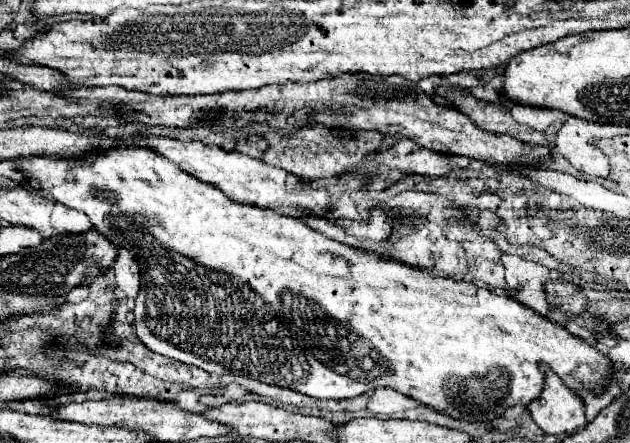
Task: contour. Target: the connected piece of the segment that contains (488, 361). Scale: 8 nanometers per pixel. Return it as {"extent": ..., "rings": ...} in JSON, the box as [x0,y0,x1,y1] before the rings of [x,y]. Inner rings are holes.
{"extent":[16,146,614,422],"rings":[[[116,146],[116,150],[108,150],[104,158],[88,158],[88,162],[84,162],[84,158],[80,158],[80,162],[56,162],[56,158],[20,158],[16,160],[16,164],[22,166],[24,176],[28,176],[30,182],[40,182],[42,192],[52,194],[56,202],[84,212],[94,224],[94,228],[104,234],[114,246],[134,252],[142,270],[142,284],[134,306],[134,326],[140,342],[156,354],[198,366],[208,374],[240,374],[280,388],[290,388],[312,398],[326,400],[356,398],[376,388],[392,388],[422,406],[428,406],[456,420],[462,418],[466,422],[486,422],[492,420],[492,414],[502,414],[506,406],[528,406],[532,400],[536,400],[544,386],[544,374],[542,370],[538,370],[538,362],[546,362],[578,396],[582,396],[586,388],[592,392],[602,392],[606,388],[602,386],[602,382],[612,380],[614,376],[614,364],[594,344],[572,336],[562,324],[550,322],[548,318],[540,316],[532,308],[516,302],[506,294],[496,294],[490,288],[482,288],[464,280],[430,276],[426,270],[412,268],[388,258],[376,258],[372,254],[364,254],[356,248],[336,242],[296,218],[280,218],[280,214],[272,214],[272,210],[256,210],[256,206],[240,206],[238,202],[228,202],[228,198],[224,198],[220,190],[208,186],[206,182],[200,182],[198,178],[192,178],[190,174],[184,174],[176,164],[168,162],[164,156],[152,150],[136,146]],[[368,350],[376,350],[376,358],[380,358],[380,362],[376,362],[376,374],[372,374],[372,378],[368,378]]]}

